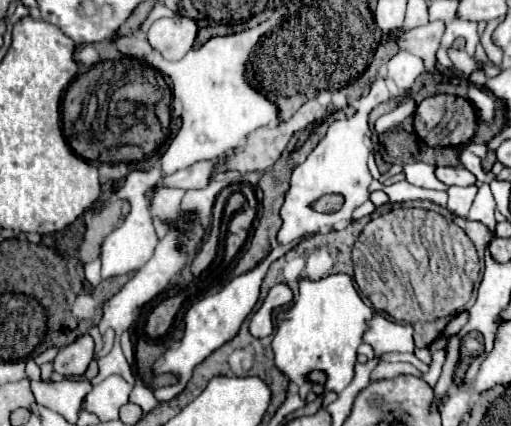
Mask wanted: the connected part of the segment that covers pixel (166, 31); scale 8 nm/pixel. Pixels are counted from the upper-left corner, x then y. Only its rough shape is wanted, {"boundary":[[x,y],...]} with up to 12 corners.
{"boundary":[[187,17],[159,19],[147,31],[167,61],[191,51],[197,23]]}

